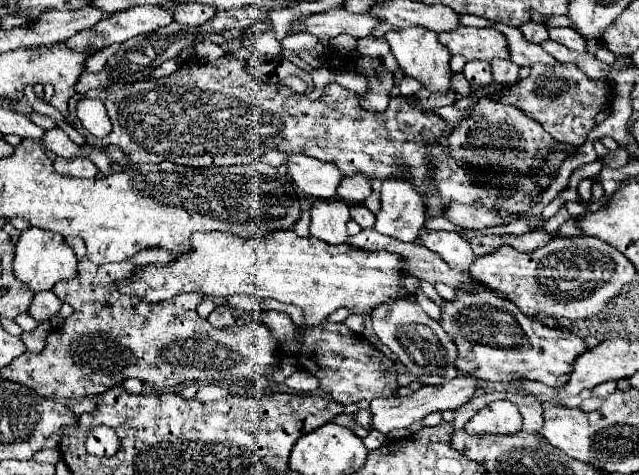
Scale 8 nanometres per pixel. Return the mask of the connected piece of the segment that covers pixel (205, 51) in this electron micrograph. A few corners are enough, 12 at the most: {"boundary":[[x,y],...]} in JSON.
{"boundary":[[198,42],[196,56],[214,62],[224,56],[218,44]]}

